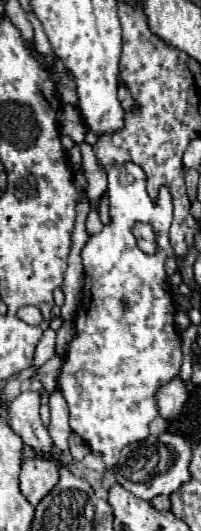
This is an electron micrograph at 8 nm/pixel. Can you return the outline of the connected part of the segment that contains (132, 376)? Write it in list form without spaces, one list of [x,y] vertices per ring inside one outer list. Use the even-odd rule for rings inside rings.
[[[133,162],[115,164],[109,170],[109,214],[111,224],[105,226],[99,234],[89,236],[89,242],[83,248],[83,266],[85,266],[85,288],[83,302],[75,316],[75,336],[69,344],[67,354],[63,356],[63,368],[59,372],[59,390],[63,392],[69,404],[69,422],[71,430],[77,432],[91,452],[99,452],[107,468],[113,468],[119,460],[121,448],[133,442],[141,442],[149,436],[149,424],[159,416],[157,400],[153,392],[181,370],[181,336],[175,328],[175,306],[173,298],[165,284],[165,258],[173,256],[169,244],[169,226],[173,220],[173,200],[167,186],[161,186],[157,200],[147,194],[147,176]],[[135,222],[151,224],[155,230],[157,252],[153,256],[139,250],[131,226]]]

